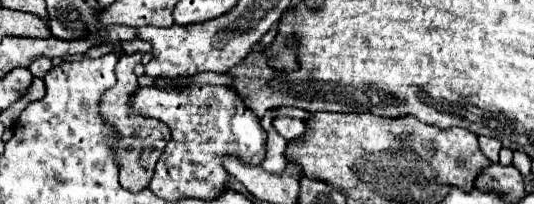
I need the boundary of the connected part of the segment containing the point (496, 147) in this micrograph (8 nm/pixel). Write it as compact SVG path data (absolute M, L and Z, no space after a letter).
M479 136L479 146L481 152L491 160L491 162L499 162L499 150L501 150L501 142L487 138L487 136Z

